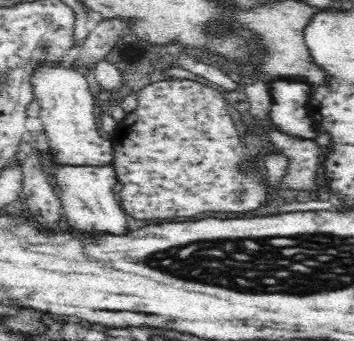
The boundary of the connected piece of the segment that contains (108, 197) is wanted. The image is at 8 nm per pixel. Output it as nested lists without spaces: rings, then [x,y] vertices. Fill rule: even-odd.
[[[43,142],[37,151],[38,165],[50,180],[54,194],[60,203],[61,217],[67,220],[72,228],[87,232],[113,232],[121,234],[127,231],[127,214],[115,200],[113,188],[117,183],[116,173],[109,162],[104,164],[75,166],[54,160],[53,152],[47,142]]]

